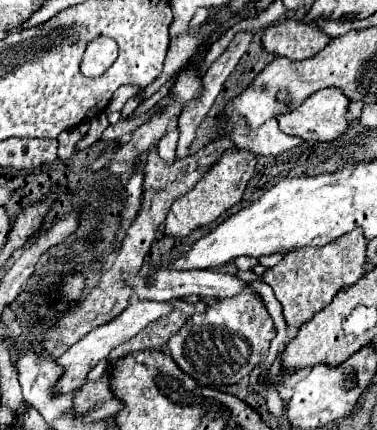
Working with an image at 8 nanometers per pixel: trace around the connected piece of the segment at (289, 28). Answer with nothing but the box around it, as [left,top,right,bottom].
[262,20,332,60]

